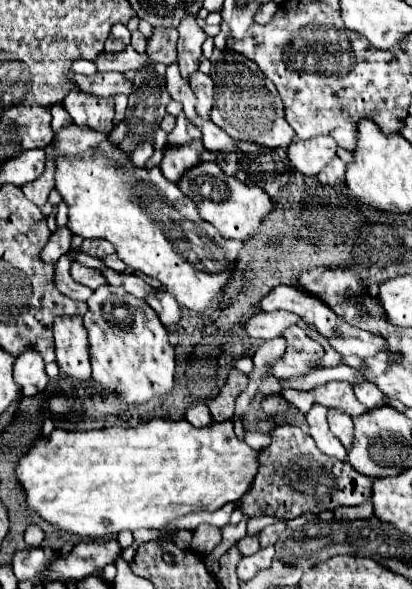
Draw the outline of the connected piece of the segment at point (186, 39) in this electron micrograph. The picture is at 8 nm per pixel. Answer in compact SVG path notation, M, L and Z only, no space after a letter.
M194 17L182 19L178 33L180 33L180 39L178 39L178 59L176 61L180 67L180 75L188 81L192 73L196 73L200 67L200 57L202 57L200 47L206 41L206 33L202 31L202 27L198 27Z

